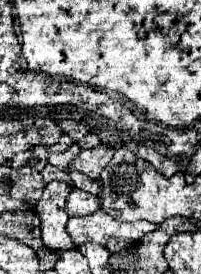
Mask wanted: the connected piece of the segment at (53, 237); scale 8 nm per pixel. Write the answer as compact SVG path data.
M53 180L45 186L43 196L35 204L35 212L41 220L41 238L47 248L69 248L69 244L63 242L63 230L67 224L65 200L67 184Z

